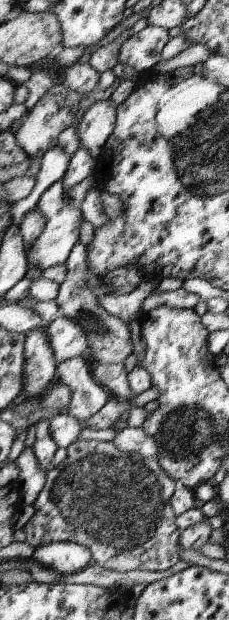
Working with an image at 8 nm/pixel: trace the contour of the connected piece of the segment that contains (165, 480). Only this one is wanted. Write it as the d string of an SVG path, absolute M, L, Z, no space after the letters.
M74 440L66 448L68 456L60 466L46 470L46 482L34 500L34 516L26 522L24 536L32 548L44 548L56 542L74 542L92 552L92 562L112 572L162 572L178 562L180 530L170 506L176 482L160 468L158 458L144 458L136 452L122 452L114 442Z

